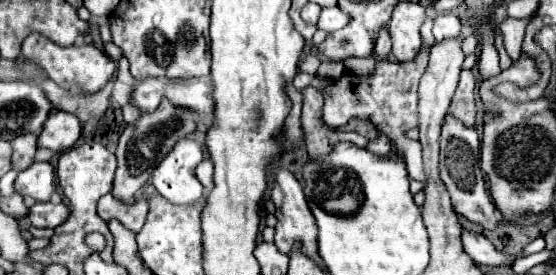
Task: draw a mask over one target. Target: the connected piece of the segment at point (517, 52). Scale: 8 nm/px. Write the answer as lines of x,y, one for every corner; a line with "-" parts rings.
507,18
501,24
501,32
505,38
505,50
511,56
513,62
519,60
521,56
521,42
523,42
523,34
525,34
525,26
531,18
525,20
515,20
515,18

